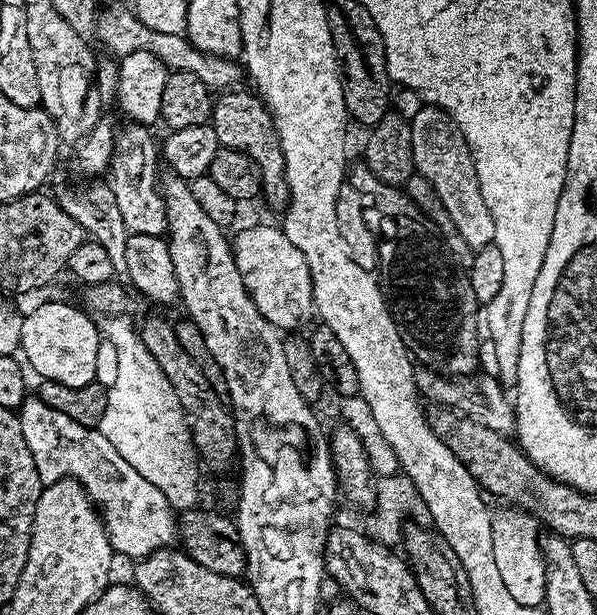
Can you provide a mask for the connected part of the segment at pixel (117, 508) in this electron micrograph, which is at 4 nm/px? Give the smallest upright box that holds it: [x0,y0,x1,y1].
[17,396,176,560]

